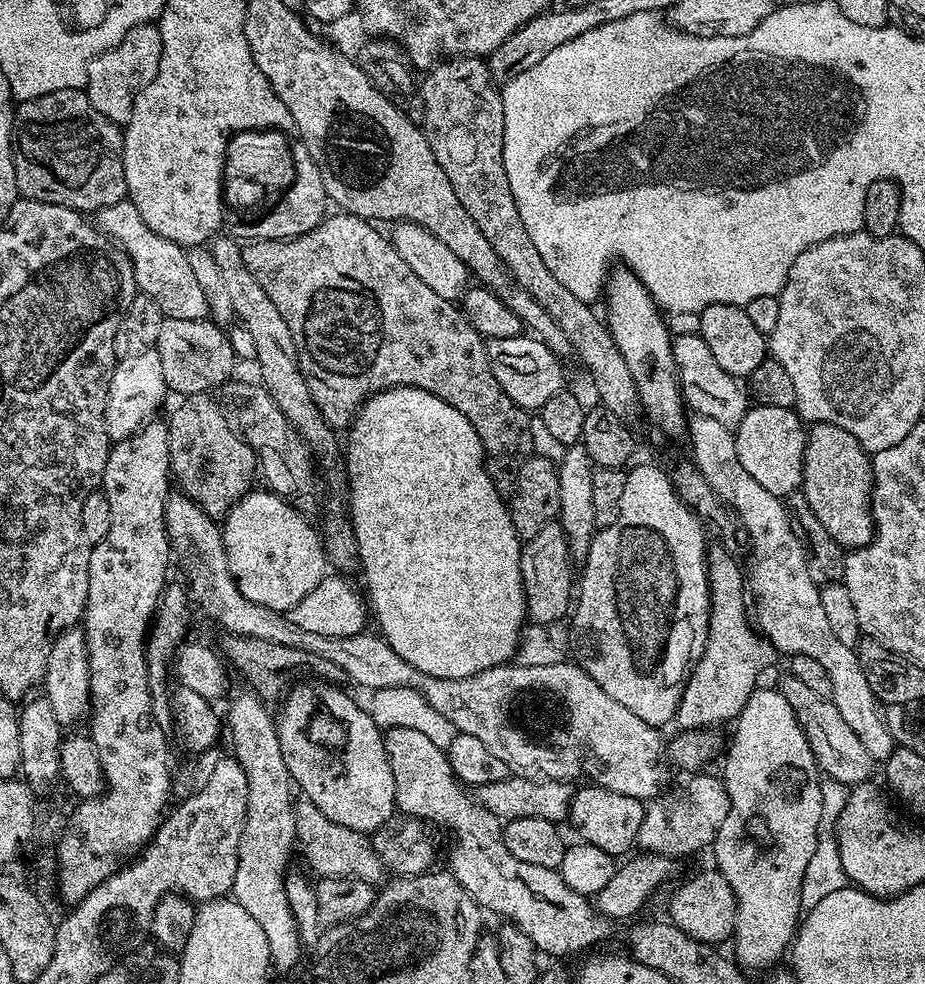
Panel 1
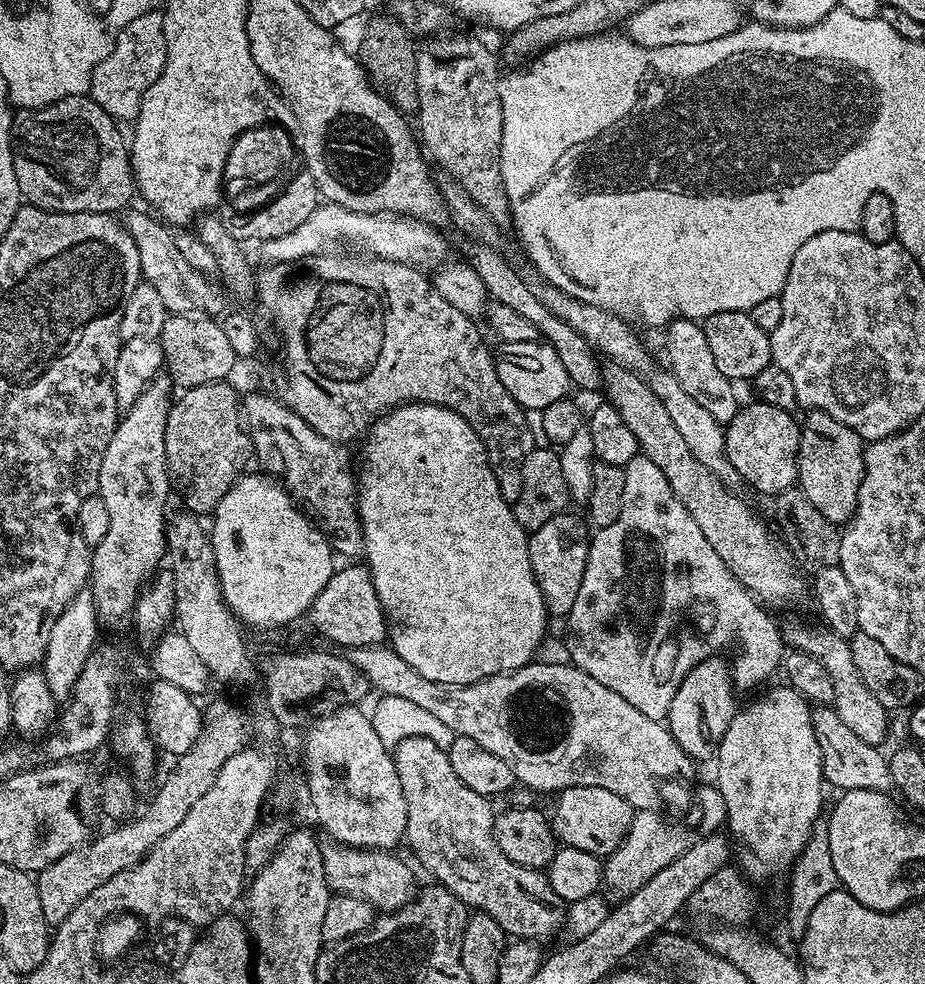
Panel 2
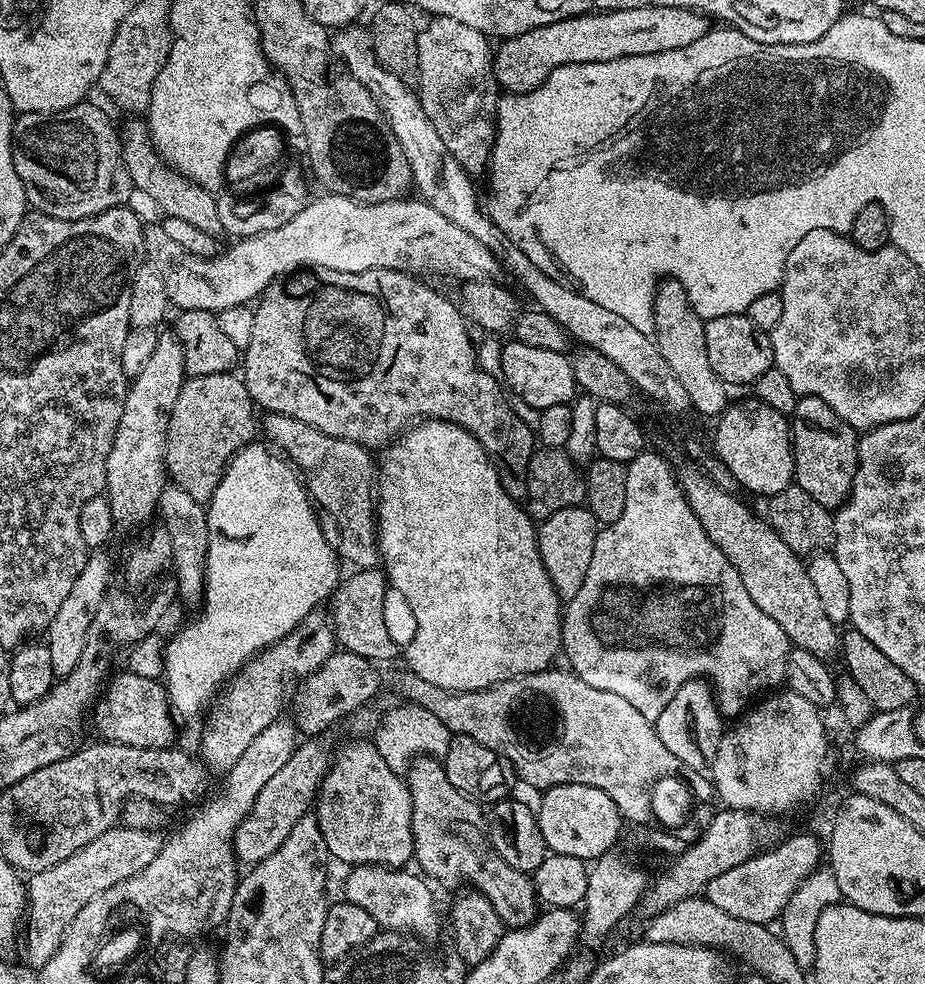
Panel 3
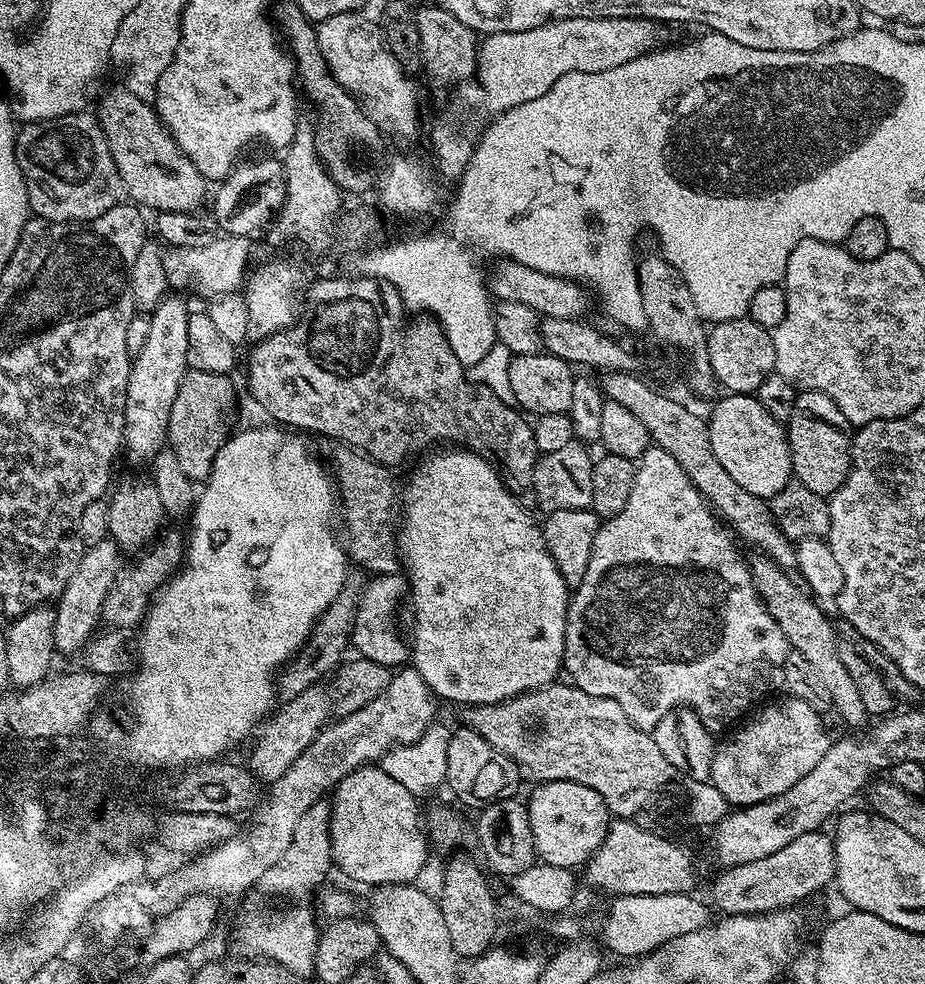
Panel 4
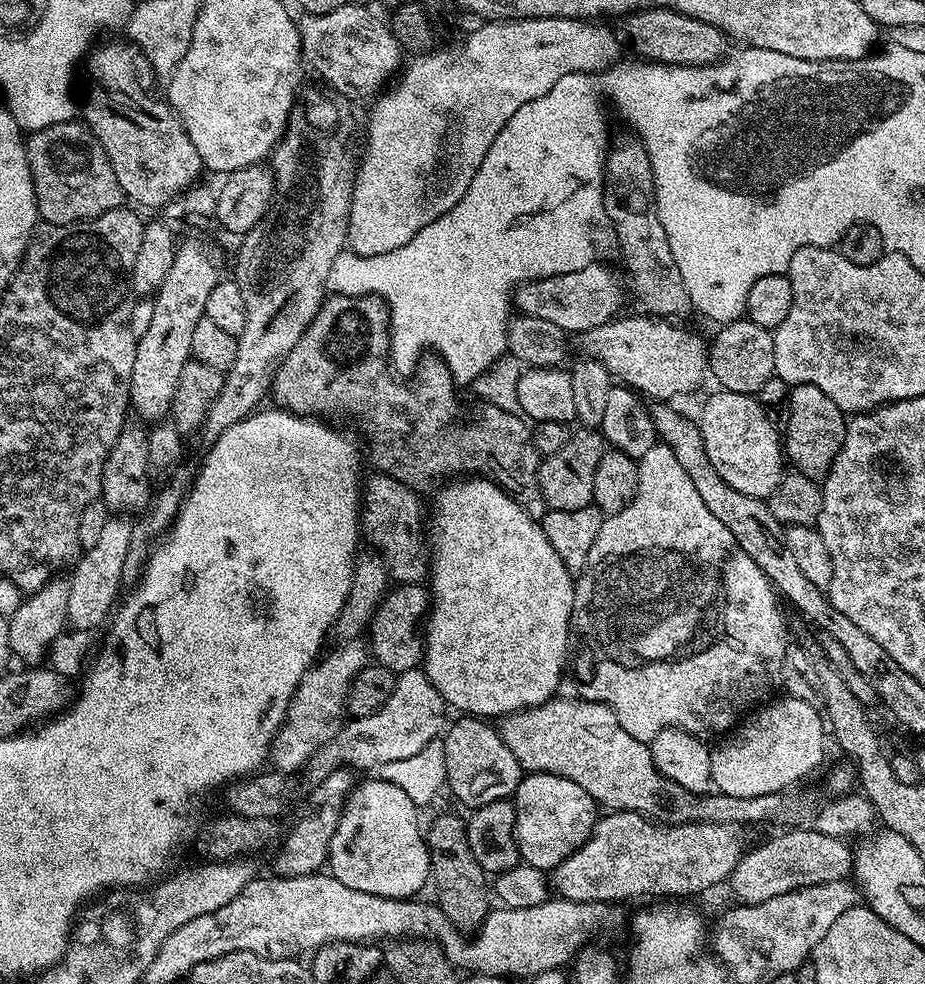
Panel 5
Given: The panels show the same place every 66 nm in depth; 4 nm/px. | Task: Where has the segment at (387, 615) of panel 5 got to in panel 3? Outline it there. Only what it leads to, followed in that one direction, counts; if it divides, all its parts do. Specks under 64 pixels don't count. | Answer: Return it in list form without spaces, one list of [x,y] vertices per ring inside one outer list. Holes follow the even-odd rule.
[[[361,568],[351,574],[341,579],[330,597],[332,627],[336,629],[339,647],[373,662],[392,660],[396,656],[396,640],[388,629],[388,616],[384,613],[384,603],[390,597],[388,578],[380,568]]]

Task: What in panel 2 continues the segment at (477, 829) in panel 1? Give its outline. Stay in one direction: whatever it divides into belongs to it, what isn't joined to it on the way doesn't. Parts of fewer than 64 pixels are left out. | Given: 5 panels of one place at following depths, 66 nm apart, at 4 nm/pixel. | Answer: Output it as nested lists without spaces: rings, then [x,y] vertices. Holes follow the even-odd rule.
[[[406,738],[394,746],[392,757],[398,770],[398,782],[402,782],[402,794],[406,794],[406,844],[416,855],[415,863],[420,863],[436,879],[433,881],[439,887],[450,890],[471,909],[494,918],[513,939],[538,942],[540,938],[546,938],[556,930],[558,932],[564,920],[564,901],[558,898],[541,869],[518,866],[518,862],[510,862],[510,858],[502,854],[492,833],[492,823],[496,820],[493,801],[482,794],[474,794],[470,786],[458,779],[454,766],[450,766],[447,751],[430,742],[430,738]]]

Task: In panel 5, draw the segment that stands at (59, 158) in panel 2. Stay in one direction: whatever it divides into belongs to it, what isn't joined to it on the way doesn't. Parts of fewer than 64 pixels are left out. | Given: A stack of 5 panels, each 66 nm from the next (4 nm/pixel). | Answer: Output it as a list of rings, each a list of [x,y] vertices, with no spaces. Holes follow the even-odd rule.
[[[73,118],[58,126],[50,126],[46,130],[31,133],[27,137],[26,147],[30,174],[34,182],[36,211],[43,223],[79,224],[82,220],[92,220],[115,208],[125,207],[126,197],[122,186],[118,186],[118,178],[114,178],[114,170],[110,166],[110,158],[106,158],[106,150],[102,150],[98,138],[94,138],[87,124],[79,119]]]

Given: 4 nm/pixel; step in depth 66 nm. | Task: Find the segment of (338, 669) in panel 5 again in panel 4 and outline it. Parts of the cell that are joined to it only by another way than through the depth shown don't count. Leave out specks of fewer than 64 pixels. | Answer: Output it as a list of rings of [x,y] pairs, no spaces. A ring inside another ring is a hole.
[[[313,686],[302,690],[298,698],[284,700],[267,717],[263,725],[264,733],[260,737],[259,735],[255,737],[257,740],[252,748],[252,757],[246,760],[253,776],[264,782],[282,778],[282,774],[286,774],[286,770],[294,766],[294,758],[298,758],[298,754],[302,754],[302,750],[306,750],[306,746],[310,746],[310,742],[314,742],[316,735],[326,727],[330,720],[330,696],[322,689],[323,687]]]

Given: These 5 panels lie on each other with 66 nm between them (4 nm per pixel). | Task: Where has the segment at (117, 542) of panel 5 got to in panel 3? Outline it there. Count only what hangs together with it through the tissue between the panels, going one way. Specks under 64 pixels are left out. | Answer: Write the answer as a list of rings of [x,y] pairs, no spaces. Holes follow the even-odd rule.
[[[96,550],[91,553],[82,566],[82,574],[78,574],[70,594],[58,606],[58,614],[54,614],[54,622],[46,630],[46,643],[50,650],[50,662],[53,673],[63,678],[78,666],[78,658],[82,658],[82,646],[86,646],[86,638],[90,630],[90,622],[94,622],[94,614],[98,606],[102,606],[102,598],[107,594],[112,581],[112,564],[108,561],[107,551]],[[48,636],[48,637],[47,637]]]

